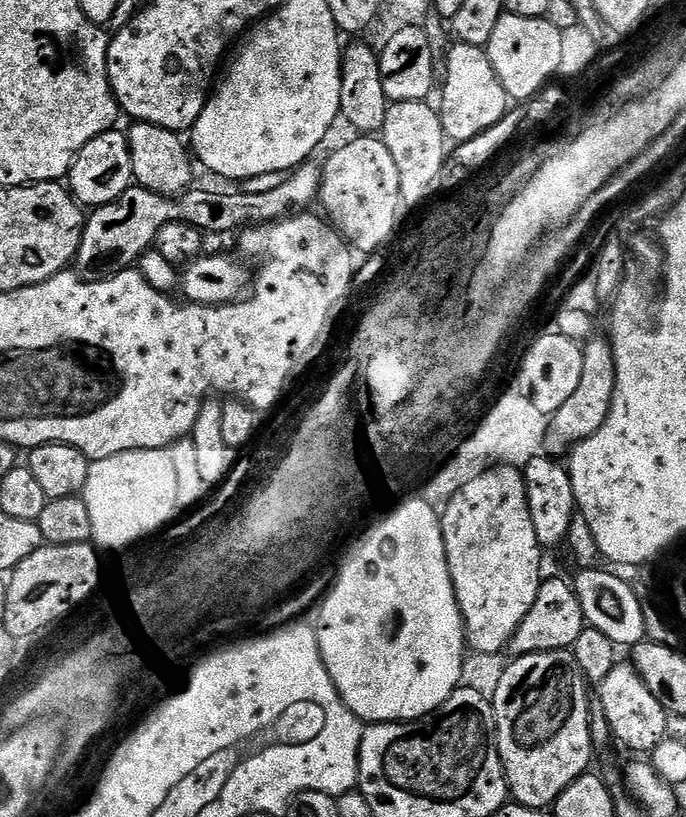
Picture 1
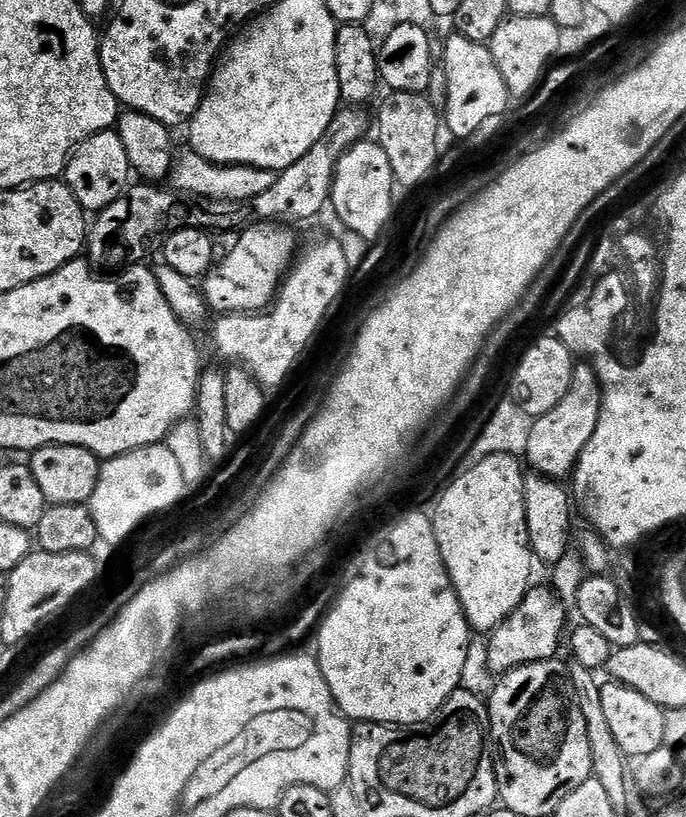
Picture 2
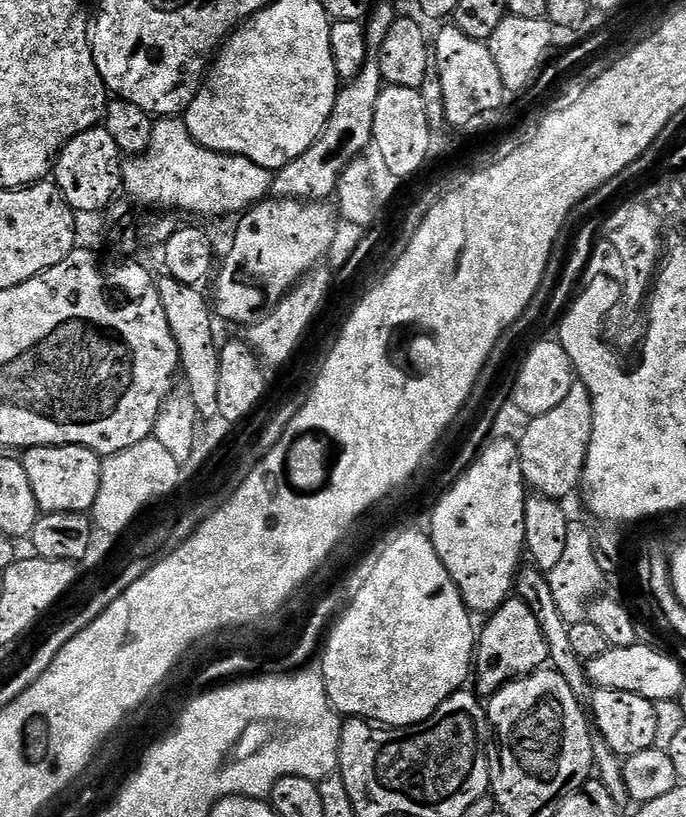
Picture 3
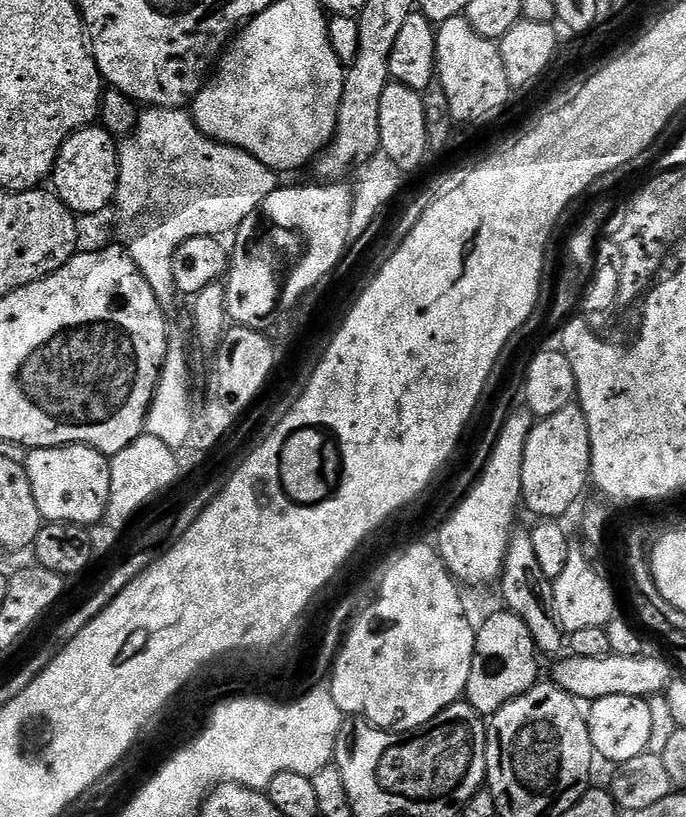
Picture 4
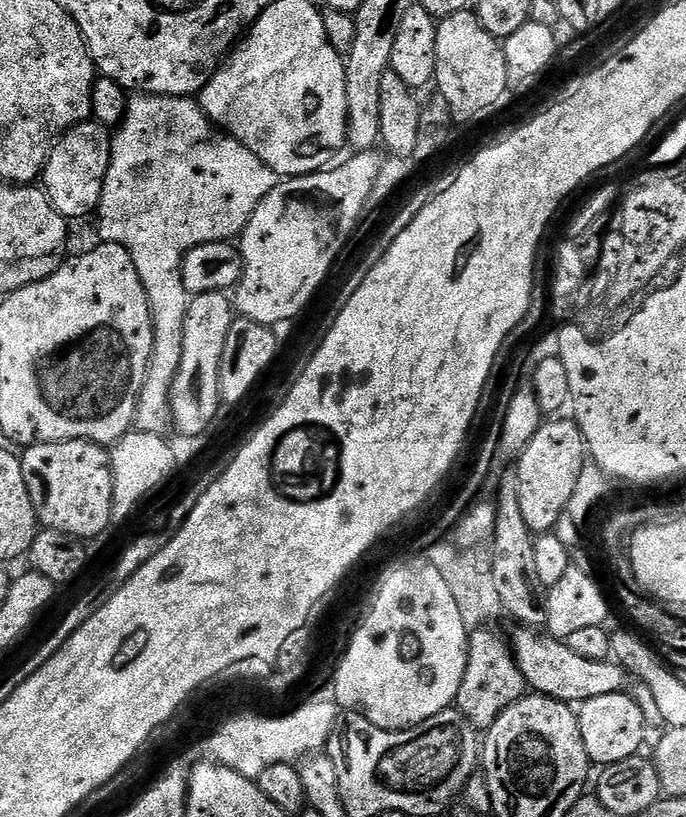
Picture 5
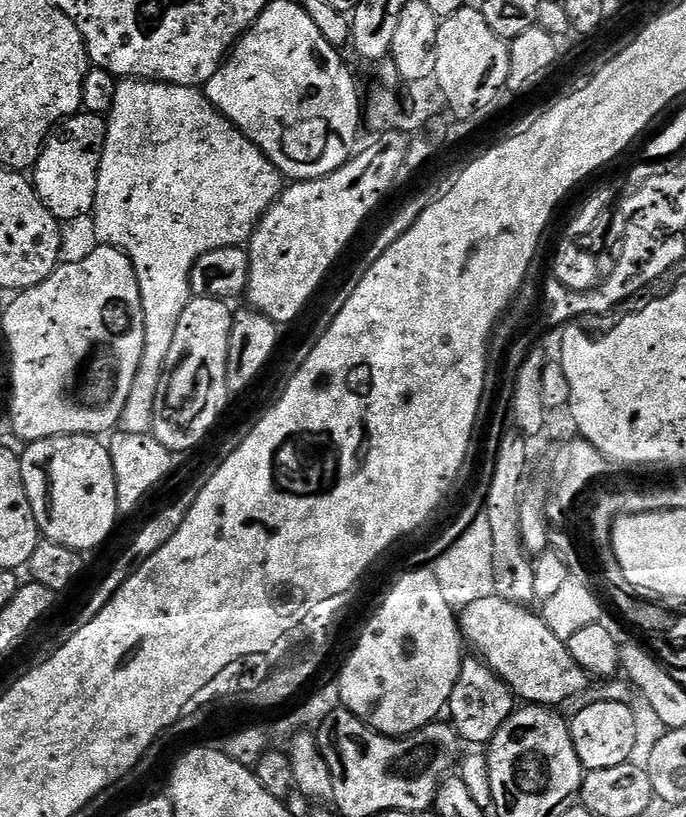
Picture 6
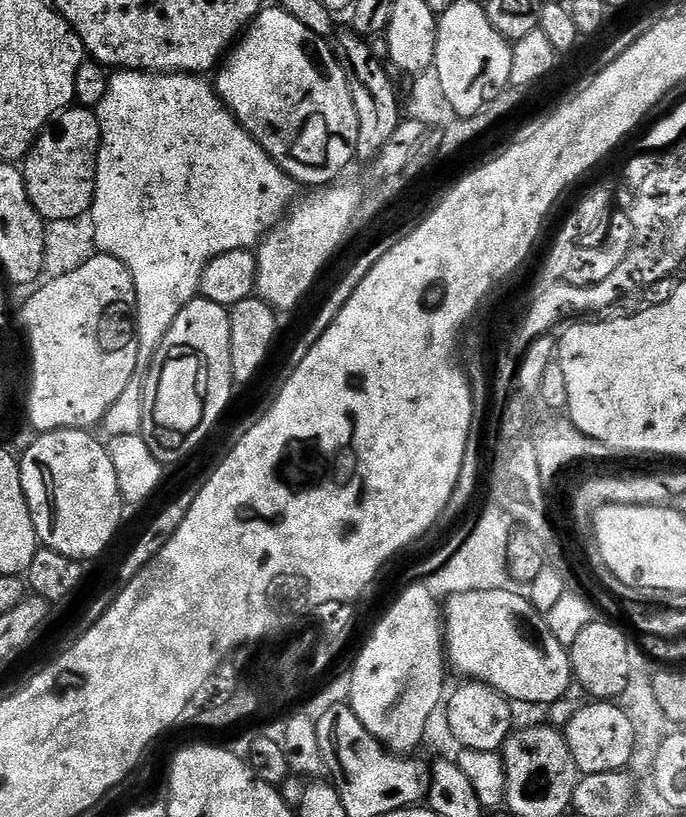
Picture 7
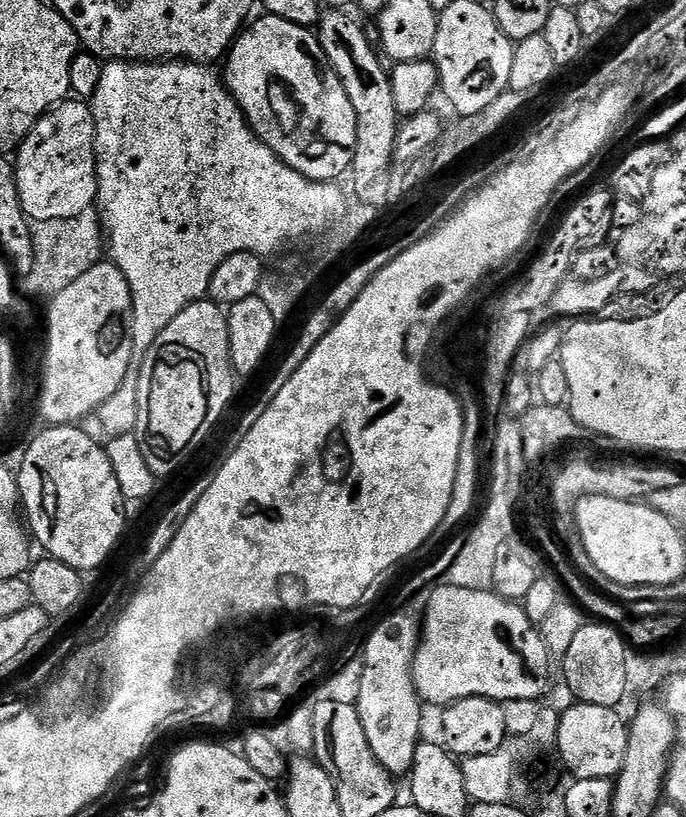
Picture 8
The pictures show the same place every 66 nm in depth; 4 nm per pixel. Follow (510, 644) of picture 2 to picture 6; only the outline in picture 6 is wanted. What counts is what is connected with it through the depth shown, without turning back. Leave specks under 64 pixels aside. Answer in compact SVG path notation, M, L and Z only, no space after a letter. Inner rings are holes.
M465 659L464 665L460 667L458 682L450 694L446 712L447 715L452 715L450 723L465 745L487 746L492 743L494 734L502 730L504 723L516 711L518 700L512 695L512 689L508 687L508 684L500 679L483 659L475 659Z

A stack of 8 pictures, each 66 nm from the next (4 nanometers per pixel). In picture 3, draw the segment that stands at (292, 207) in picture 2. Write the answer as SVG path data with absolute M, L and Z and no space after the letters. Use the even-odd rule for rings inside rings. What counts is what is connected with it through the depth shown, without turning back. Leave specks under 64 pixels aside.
M368 59L364 69L347 87L337 92L334 110L314 146L273 175L271 195L277 200L331 201L337 195L340 176L348 164L364 154L372 144L374 112L378 106L378 96L385 86L379 59Z

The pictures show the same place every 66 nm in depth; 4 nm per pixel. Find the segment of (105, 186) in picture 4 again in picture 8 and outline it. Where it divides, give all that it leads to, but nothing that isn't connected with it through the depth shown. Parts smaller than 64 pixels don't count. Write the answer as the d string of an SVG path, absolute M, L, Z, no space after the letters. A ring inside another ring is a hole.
M69 98L57 104L40 118L30 130L28 137L20 143L14 156L16 189L22 210L29 221L45 222L53 218L78 218L87 208L96 204L98 178L96 177L96 123L92 109L79 98Z

